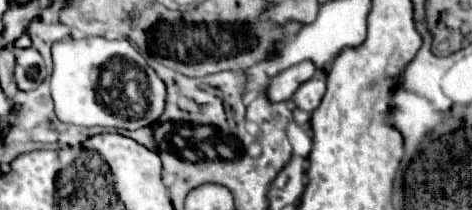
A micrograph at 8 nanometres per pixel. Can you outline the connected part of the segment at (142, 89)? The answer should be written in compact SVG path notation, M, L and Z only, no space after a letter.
M65 39L53 45L51 97L55 101L55 115L63 123L135 131L153 125L163 115L167 87L127 39Z

